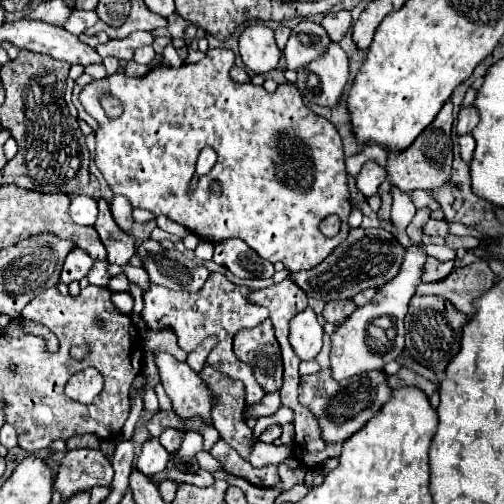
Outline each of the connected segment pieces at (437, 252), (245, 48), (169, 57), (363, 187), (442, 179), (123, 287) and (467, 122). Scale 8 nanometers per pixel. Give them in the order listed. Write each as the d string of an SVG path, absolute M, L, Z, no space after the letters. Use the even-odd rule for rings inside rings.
M423 244L422 248L428 255L438 259L441 262L454 260L456 258L456 251L450 249L446 245Z
M248 24L238 38L244 66L254 74L264 74L278 66L280 50L274 42L274 32L264 24Z
M168 44L163 51L162 64L165 66L178 67L183 63L184 61L179 57L177 50L173 44Z
M366 162L362 166L362 170L358 172L358 176L356 176L356 188L360 190L360 194L364 198L370 198L370 196L376 194L378 184L384 182L384 178L386 176L384 176L384 168L382 166L378 166L376 162Z
M446 102L434 122L414 140L412 146L408 146L404 152L388 154L386 174L398 190L410 194L412 190L436 190L438 186L444 186L450 182L450 170L452 170L452 102Z
M114 276L106 284L106 288L112 290L112 292L130 292L130 284L128 284L128 278L126 276Z
M474 104L470 106L462 106L460 114L458 114L458 134L462 136L464 132L472 132L474 126L478 124L478 108Z

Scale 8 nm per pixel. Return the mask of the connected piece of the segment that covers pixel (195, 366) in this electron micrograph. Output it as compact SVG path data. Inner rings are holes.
M206 338L200 346L196 346L194 352L188 354L186 364L188 364L194 372L202 372L202 366L204 366L204 362L206 362L212 346L216 346L216 344L218 344L218 338Z

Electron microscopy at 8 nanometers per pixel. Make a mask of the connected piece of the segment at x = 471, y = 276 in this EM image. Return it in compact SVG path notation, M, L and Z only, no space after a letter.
M478 260L466 268L456 268L452 276L436 284L420 284L416 294L436 294L450 300L460 312L474 316L474 300L494 286L494 274L484 260Z

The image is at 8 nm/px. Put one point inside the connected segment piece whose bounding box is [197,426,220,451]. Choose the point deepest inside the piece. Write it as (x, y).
(210, 435)

